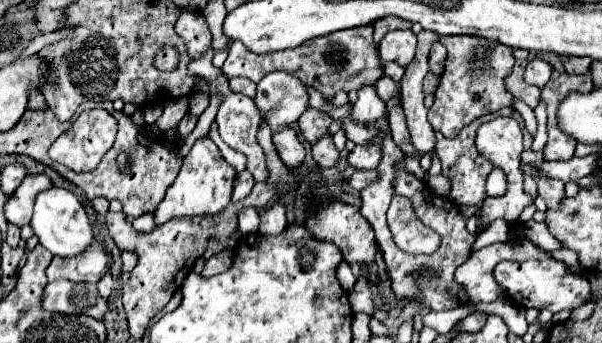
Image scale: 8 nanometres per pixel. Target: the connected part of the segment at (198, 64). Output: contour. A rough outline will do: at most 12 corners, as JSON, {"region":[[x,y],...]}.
{"region":[[213,46],[191,60],[189,72],[215,80],[221,70],[211,64]]}

